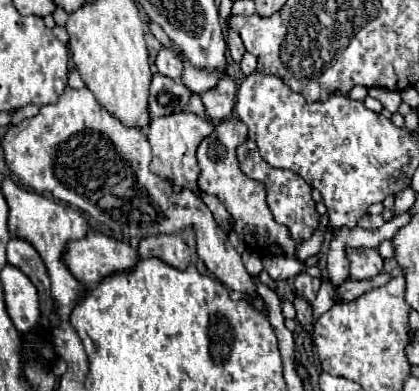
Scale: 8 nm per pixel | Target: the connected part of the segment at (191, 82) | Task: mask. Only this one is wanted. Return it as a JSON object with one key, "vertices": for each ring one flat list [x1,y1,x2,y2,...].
{"vertices":[[179,54,181,62,183,62,183,74,181,74,181,82,195,94,203,94,211,88,217,86,217,82,221,78,227,76,225,70,203,70,203,68,197,68,197,66,191,66,191,62]]}

